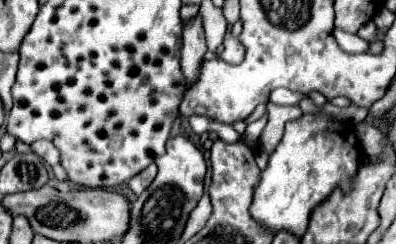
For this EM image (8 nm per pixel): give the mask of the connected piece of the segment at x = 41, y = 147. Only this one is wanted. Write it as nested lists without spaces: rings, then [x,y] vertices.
[[[38,140],[38,142],[34,142],[32,144],[32,152],[38,154],[40,158],[44,158],[50,166],[60,164],[60,152],[58,152],[58,148],[50,140]]]

